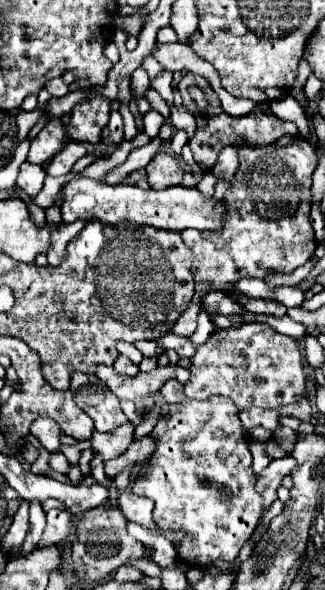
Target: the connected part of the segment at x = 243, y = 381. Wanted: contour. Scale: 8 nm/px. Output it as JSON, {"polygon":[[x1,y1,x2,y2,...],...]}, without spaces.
{"polygon":[[246,323,238,329,214,331,210,339,196,349,190,363,190,379,184,385,184,393,190,399,222,395,230,397,238,409,252,405,274,409,298,403,306,393,306,375,298,341,276,333,266,323]]}

